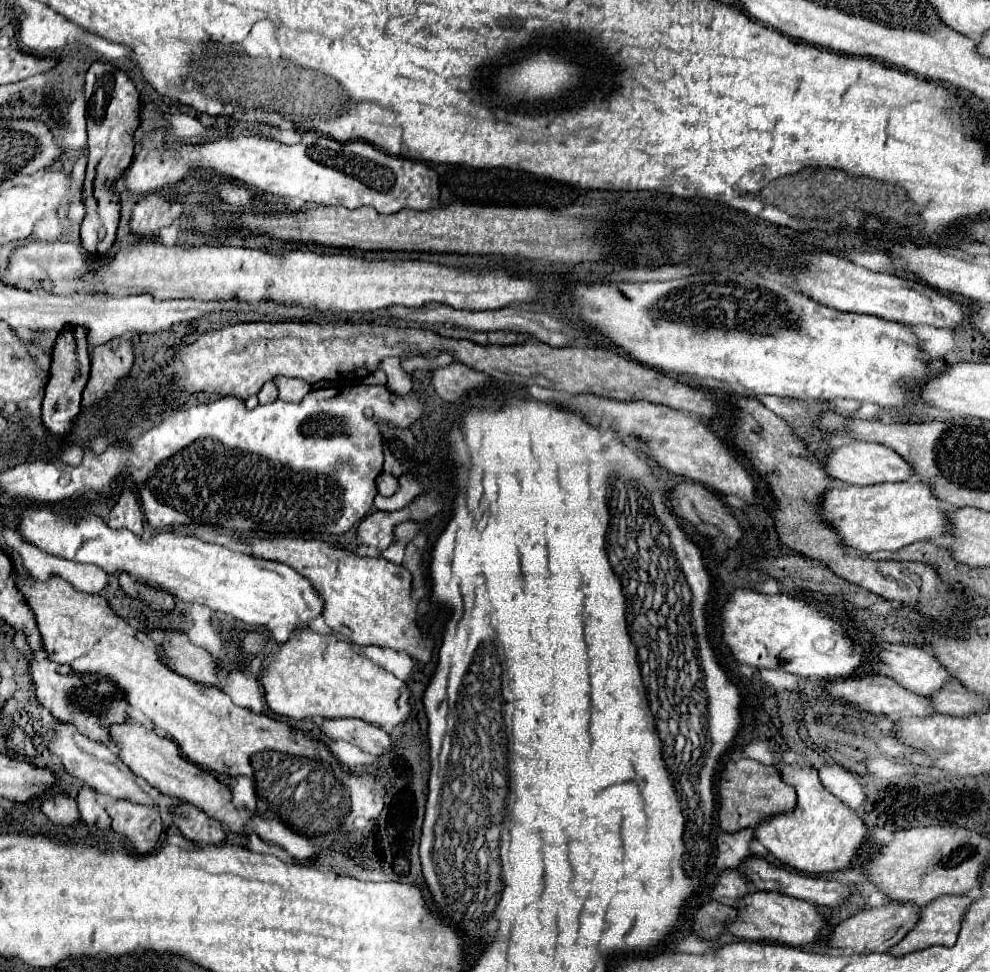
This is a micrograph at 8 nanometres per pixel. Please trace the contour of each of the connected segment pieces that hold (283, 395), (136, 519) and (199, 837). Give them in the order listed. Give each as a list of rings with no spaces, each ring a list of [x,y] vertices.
[[[279,375],[275,378],[274,383],[275,382],[278,388],[278,398],[287,402],[299,402],[312,390],[312,385],[302,379],[286,378]]]
[[[123,489],[115,507],[111,509],[109,513],[109,525],[119,529],[129,529],[137,535],[143,533],[143,511],[137,503],[137,497],[129,491],[129,489]]]
[[[179,803],[171,811],[173,823],[179,831],[197,843],[221,843],[225,839],[223,825],[217,819],[211,819],[205,811],[197,809],[191,803]]]

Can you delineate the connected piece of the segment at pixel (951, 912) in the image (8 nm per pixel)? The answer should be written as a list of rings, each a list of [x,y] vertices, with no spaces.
[[[943,895],[921,909],[921,919],[907,937],[889,949],[891,955],[907,955],[931,945],[953,947],[959,935],[961,919],[971,907],[973,899],[965,895]]]

